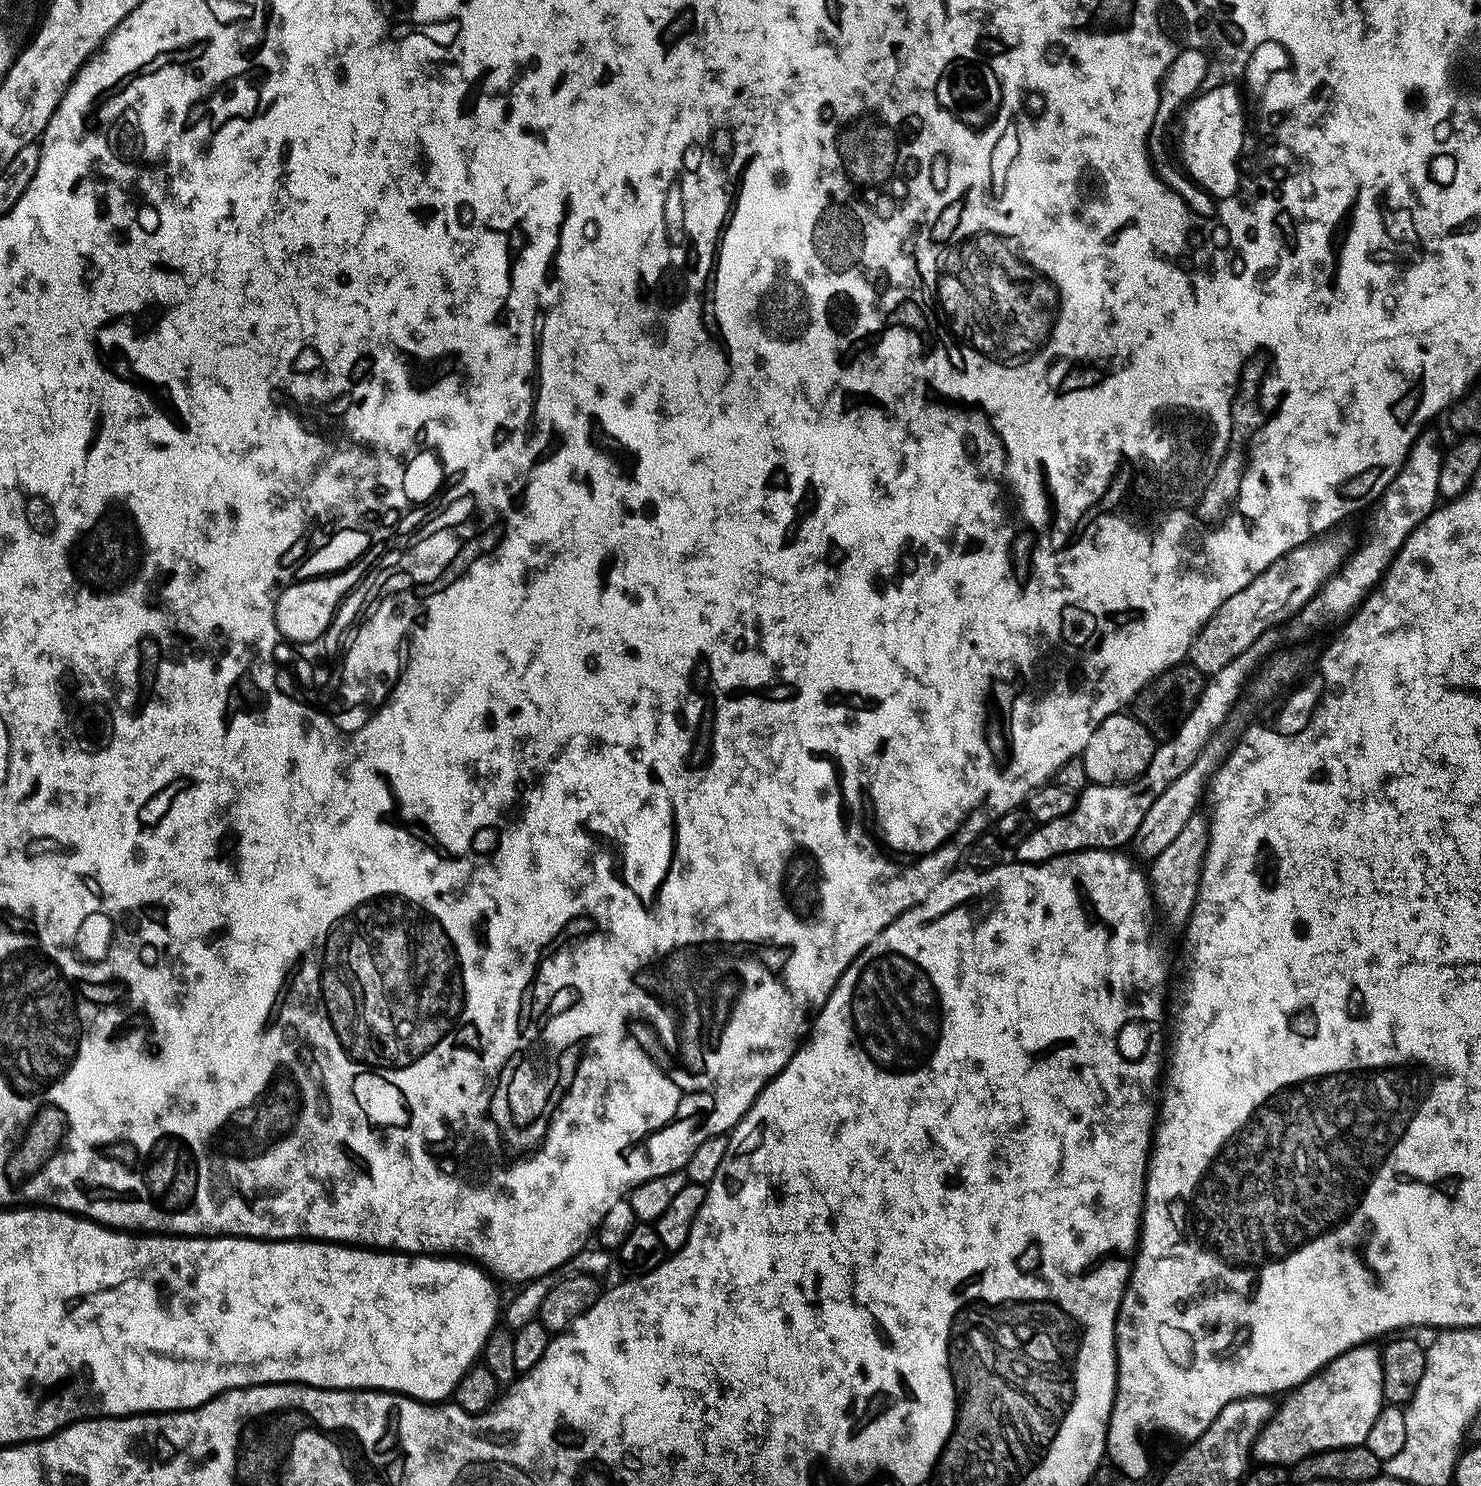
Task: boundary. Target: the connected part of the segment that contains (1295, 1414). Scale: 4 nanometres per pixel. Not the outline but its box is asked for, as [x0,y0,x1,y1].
[1255,1346,1385,1466]

